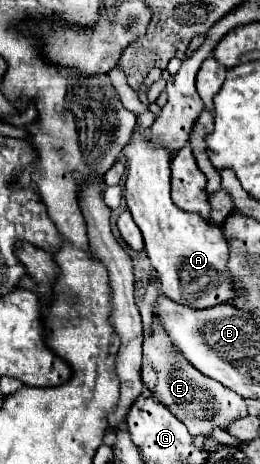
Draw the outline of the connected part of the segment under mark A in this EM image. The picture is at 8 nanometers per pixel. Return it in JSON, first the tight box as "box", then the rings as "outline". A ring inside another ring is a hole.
{"box":[122,129,234,309],"outline":[[[134,129],[130,141],[122,147],[126,157],[126,205],[144,235],[146,255],[158,273],[162,293],[176,303],[204,309],[232,299],[234,289],[226,273],[228,241],[220,227],[206,223],[198,213],[186,213],[170,199],[170,151],[156,147]]]}

